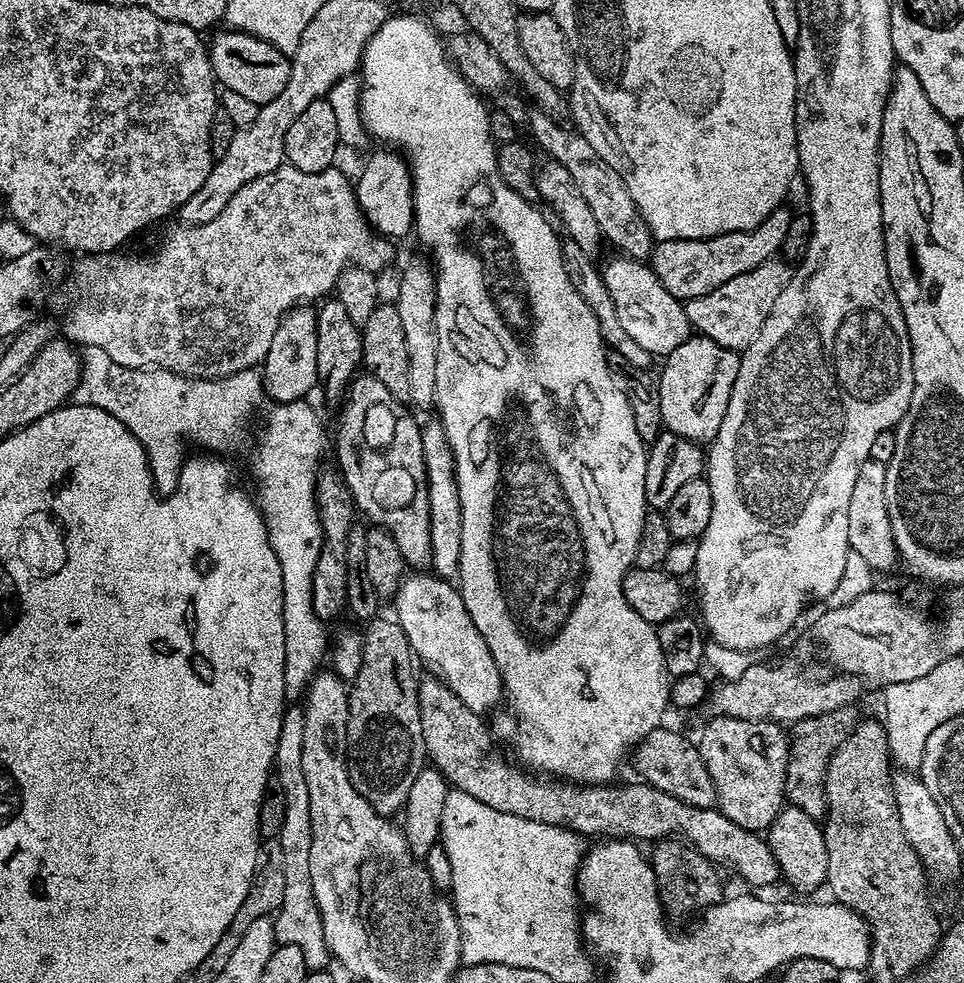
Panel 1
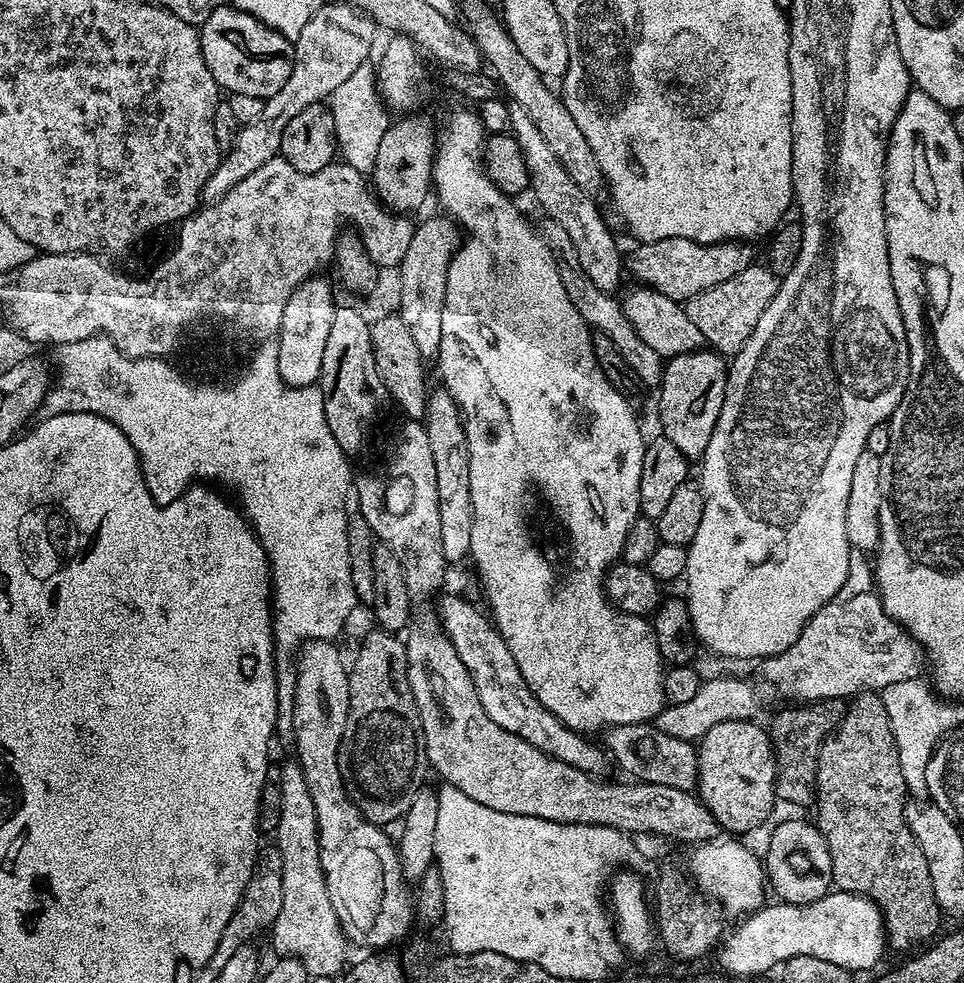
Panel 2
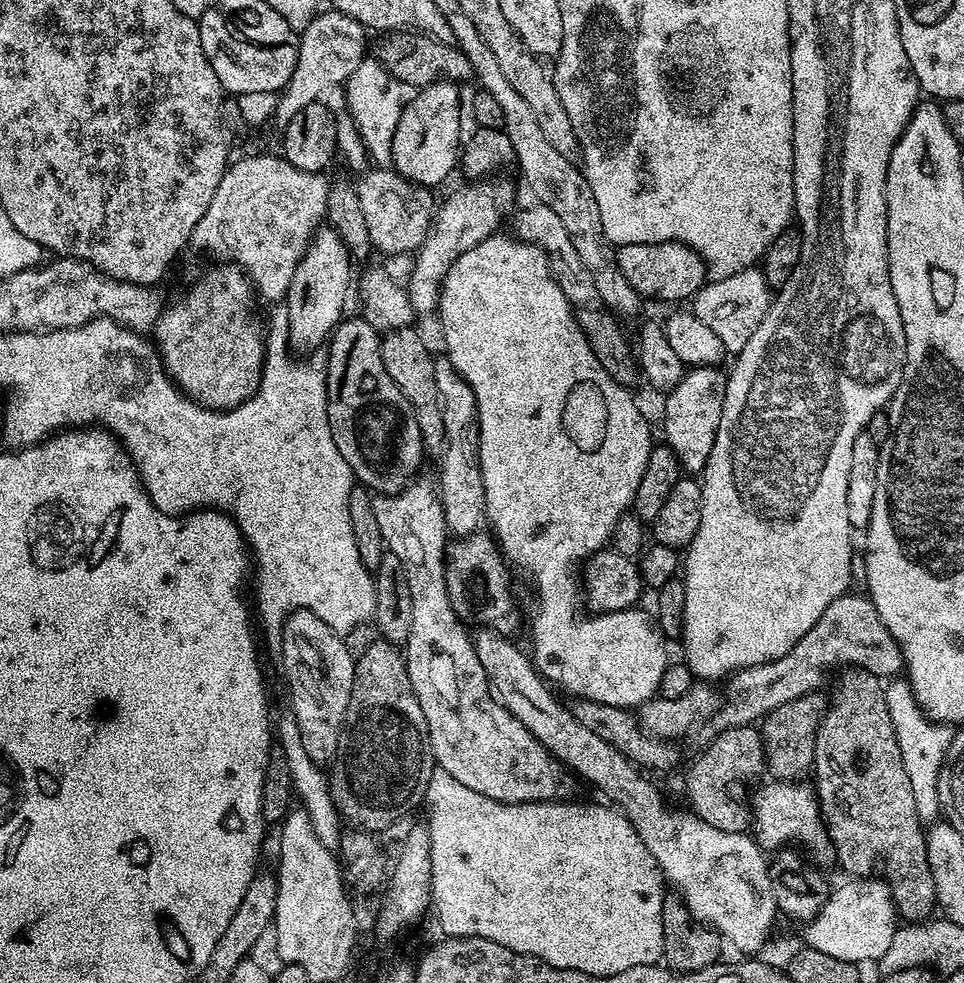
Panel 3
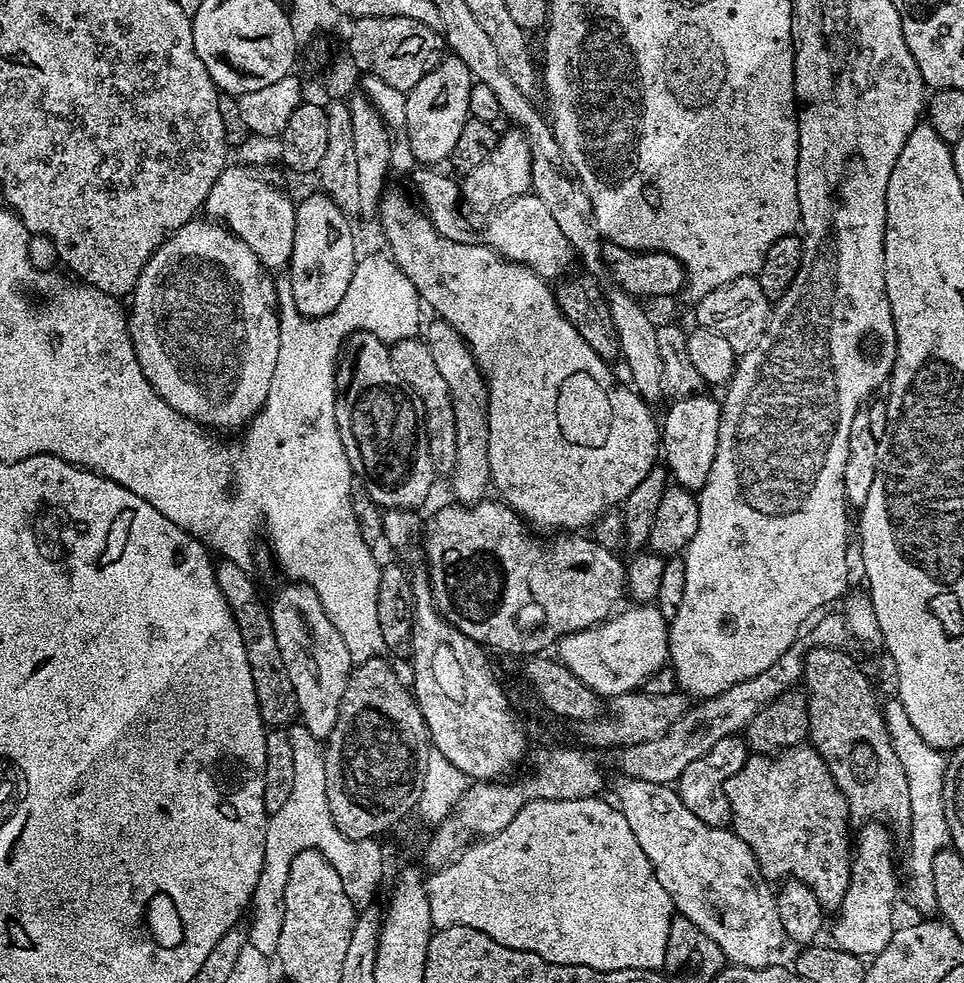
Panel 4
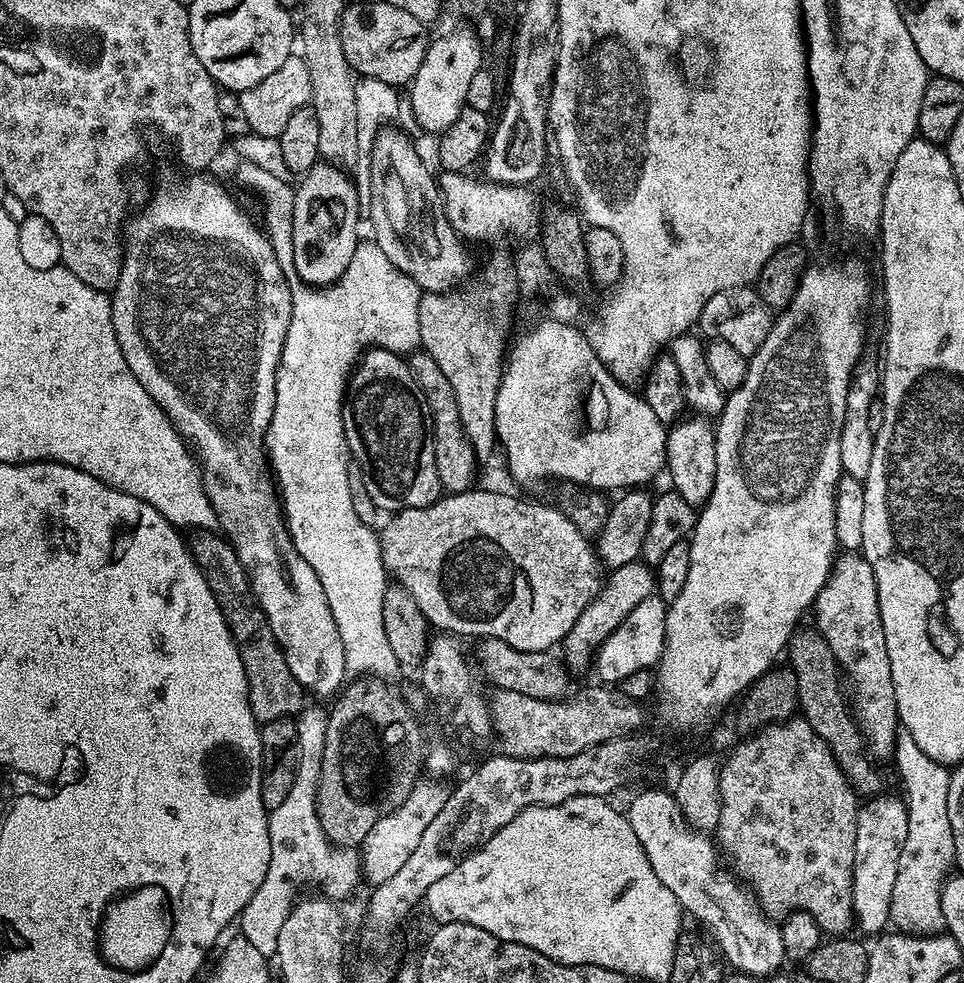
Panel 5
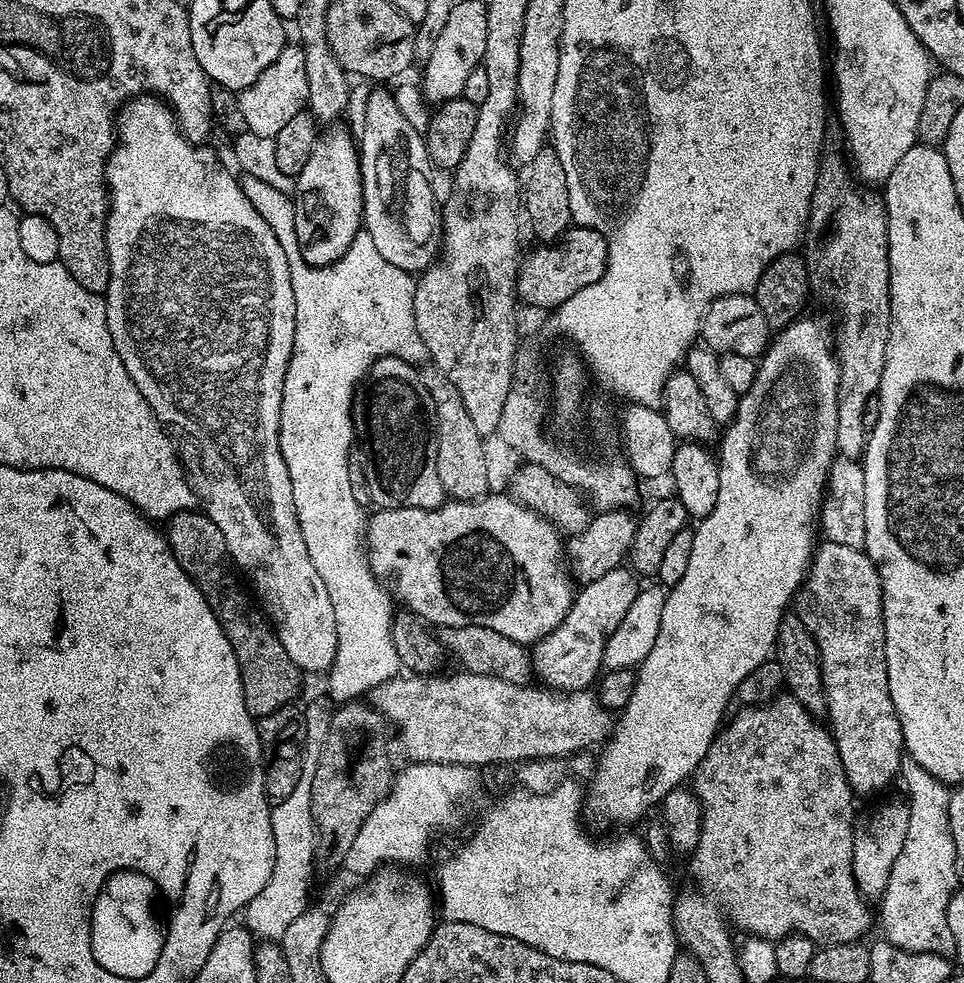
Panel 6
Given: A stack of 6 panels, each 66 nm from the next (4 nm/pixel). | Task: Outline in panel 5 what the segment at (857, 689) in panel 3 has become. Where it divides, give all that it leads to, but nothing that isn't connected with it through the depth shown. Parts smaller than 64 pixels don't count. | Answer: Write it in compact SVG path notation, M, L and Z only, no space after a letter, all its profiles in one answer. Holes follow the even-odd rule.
M797 627L788 639L786 664L792 669L798 682L798 712L803 720L810 722L814 734L827 742L838 766L843 770L844 777L852 784L853 789L861 797L871 798L881 791L884 780L875 768L873 757L866 751L864 735L856 721L852 719L849 701L840 693L842 673L836 663L830 646L822 638L815 627Z

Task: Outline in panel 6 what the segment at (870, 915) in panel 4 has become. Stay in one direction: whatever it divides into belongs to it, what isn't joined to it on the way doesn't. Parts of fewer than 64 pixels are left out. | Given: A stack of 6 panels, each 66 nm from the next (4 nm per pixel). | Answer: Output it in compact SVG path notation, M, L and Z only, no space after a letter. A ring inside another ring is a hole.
M903 799L892 800L889 804L880 804L869 812L855 817L852 830L852 851L856 870L856 885L866 898L879 898L890 882L890 870L894 870L894 861L906 843L906 830L910 827L910 810Z

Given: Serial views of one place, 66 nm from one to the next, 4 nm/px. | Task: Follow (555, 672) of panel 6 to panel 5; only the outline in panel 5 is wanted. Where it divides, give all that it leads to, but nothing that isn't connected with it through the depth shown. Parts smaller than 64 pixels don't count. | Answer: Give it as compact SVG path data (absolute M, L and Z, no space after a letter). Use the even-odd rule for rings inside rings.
M643 559L626 562L626 566L618 566L607 573L606 579L601 583L600 592L589 602L586 610L574 622L574 626L562 641L564 656L562 660L573 673L580 672L584 667L591 665L594 660L594 649L598 648L610 633L638 606L656 592L656 578L653 569L645 564Z

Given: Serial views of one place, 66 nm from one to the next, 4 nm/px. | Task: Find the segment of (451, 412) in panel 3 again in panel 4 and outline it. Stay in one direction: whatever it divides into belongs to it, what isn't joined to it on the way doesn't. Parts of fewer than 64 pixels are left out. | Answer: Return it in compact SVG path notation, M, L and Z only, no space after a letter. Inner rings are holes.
M435 322L428 328L426 343L434 362L442 374L446 386L450 386L450 398L454 402L454 435L457 439L458 454L450 473L452 492L461 504L478 504L489 495L492 475L488 453L488 385L472 351L464 339L445 322Z

